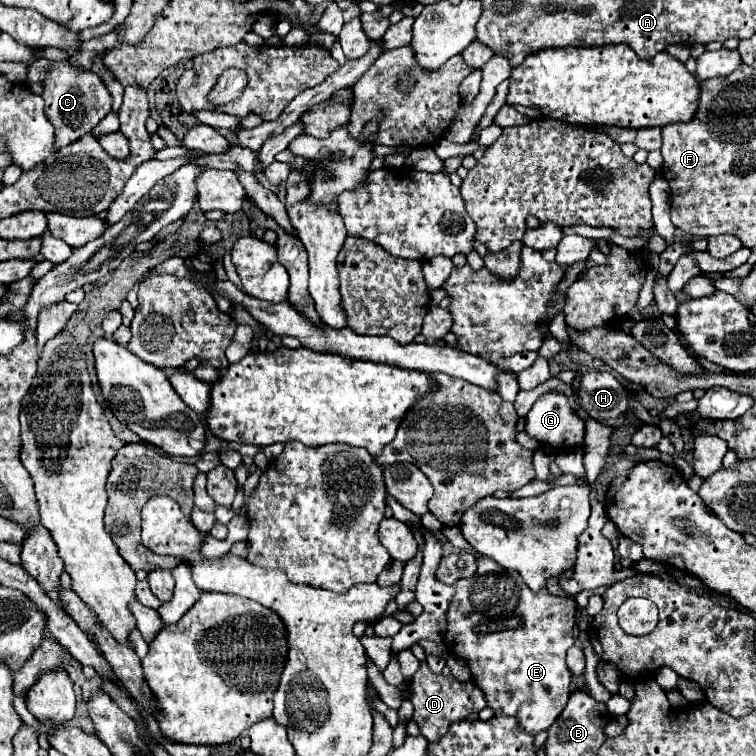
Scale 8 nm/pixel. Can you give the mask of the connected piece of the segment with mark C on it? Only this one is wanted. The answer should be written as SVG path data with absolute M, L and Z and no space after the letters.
M52 61L52 69L46 75L46 87L42 97L46 101L46 117L54 125L56 149L66 147L78 141L82 135L90 133L112 109L112 97L104 83L98 79L98 75L92 71L76 71L70 61Z

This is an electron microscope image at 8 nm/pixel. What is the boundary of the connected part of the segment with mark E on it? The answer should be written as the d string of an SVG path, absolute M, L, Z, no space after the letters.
M478 557L478 571L472 579L454 583L456 595L448 607L448 627L444 643L452 655L468 661L474 683L484 691L494 715L510 715L530 733L548 729L562 713L570 697L572 673L566 667L566 651L574 645L576 603L566 597L550 595L546 589L530 591L516 571L504 569L490 557Z

